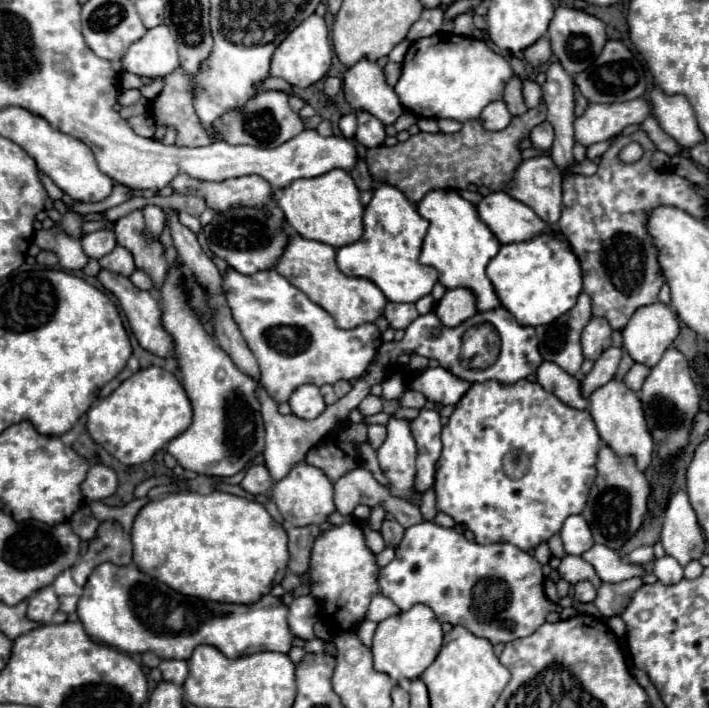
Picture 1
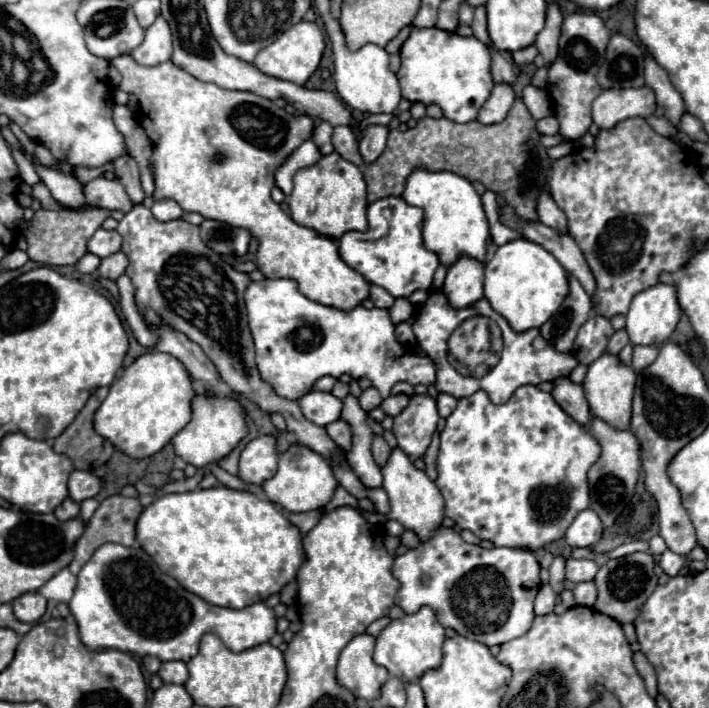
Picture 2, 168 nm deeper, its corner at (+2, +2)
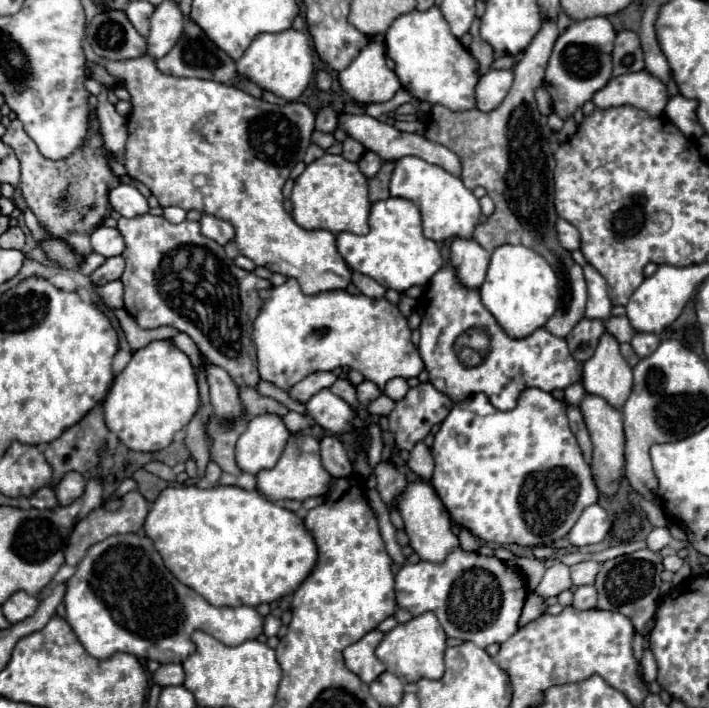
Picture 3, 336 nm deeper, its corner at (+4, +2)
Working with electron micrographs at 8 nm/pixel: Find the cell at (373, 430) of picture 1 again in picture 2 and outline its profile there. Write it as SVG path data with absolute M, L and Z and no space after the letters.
M374 434L374 440L372 440L372 456L374 456L376 464L378 466L384 466L384 462L388 460L388 454L390 454L390 446L384 440L384 436Z

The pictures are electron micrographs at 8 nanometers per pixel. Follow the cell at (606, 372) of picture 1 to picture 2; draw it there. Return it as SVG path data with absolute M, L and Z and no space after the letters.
M618 330L618 332L614 332L614 336L610 338L606 352L608 352L608 354L618 354L626 344L628 344L628 334L626 334L626 330Z

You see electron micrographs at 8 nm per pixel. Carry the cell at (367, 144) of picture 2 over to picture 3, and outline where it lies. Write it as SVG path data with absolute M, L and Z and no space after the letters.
M366 152L366 154L358 160L358 166L360 166L360 170L362 170L362 174L364 174L366 178L374 178L376 172L380 170L380 166L382 166L382 160L380 160L380 156L378 156L376 152Z

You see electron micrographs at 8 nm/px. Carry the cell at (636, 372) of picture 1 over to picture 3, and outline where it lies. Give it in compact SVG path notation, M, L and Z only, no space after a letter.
M638 332L634 338L632 338L632 348L636 350L636 354L640 356L640 358L646 358L646 356L650 356L656 348L658 348L658 344L660 344L660 340L658 340L658 336L656 334L646 334L646 332Z

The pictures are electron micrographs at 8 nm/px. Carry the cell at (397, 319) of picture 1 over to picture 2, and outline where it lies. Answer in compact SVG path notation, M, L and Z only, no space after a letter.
M372 286L370 288L370 300L374 302L376 308L384 308L384 310L390 310L394 306L394 296L390 296L384 288L380 286Z

